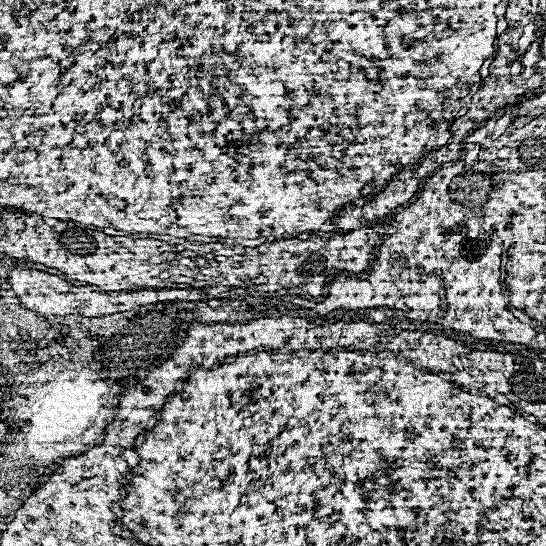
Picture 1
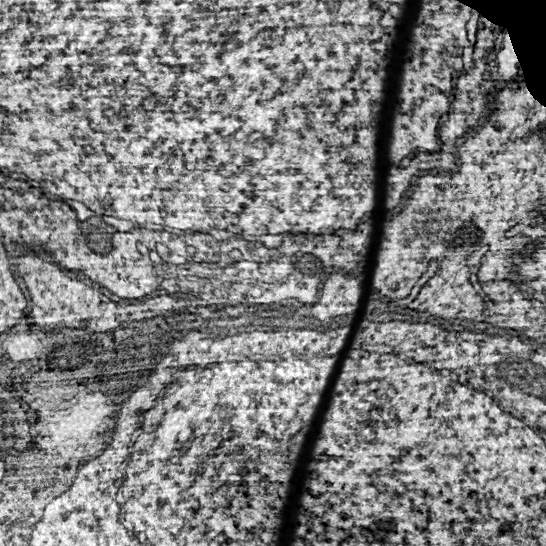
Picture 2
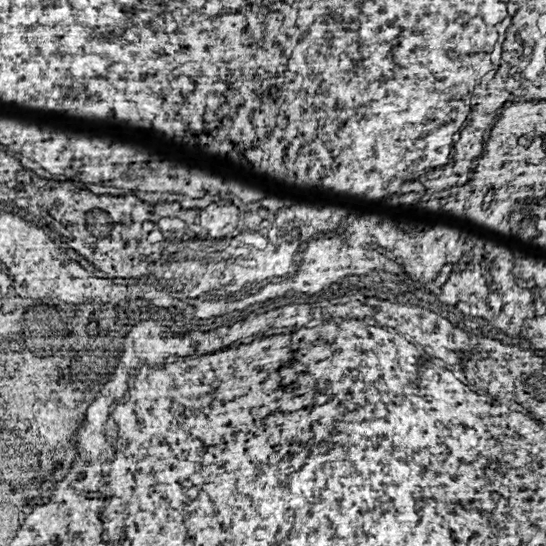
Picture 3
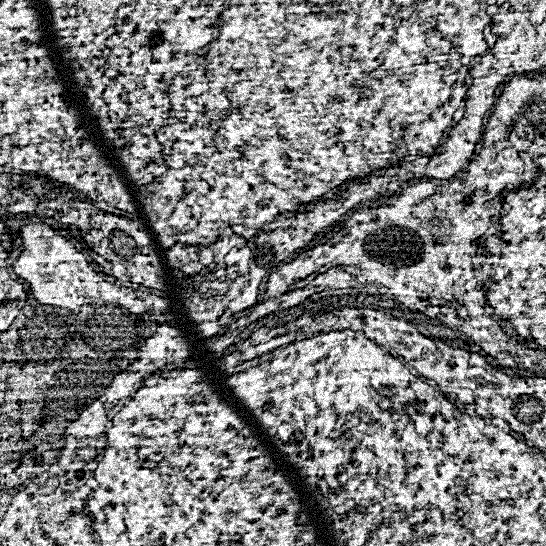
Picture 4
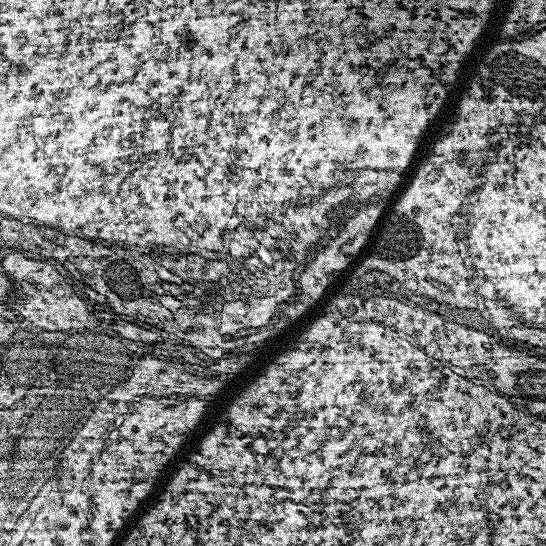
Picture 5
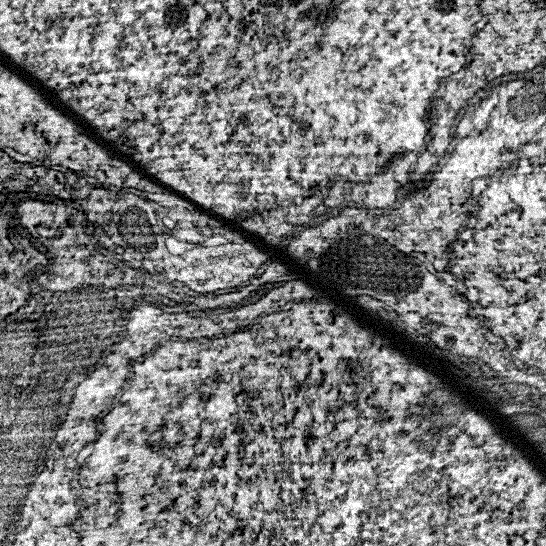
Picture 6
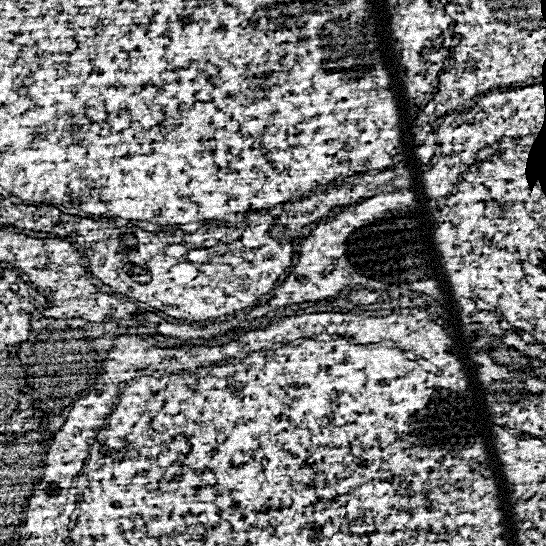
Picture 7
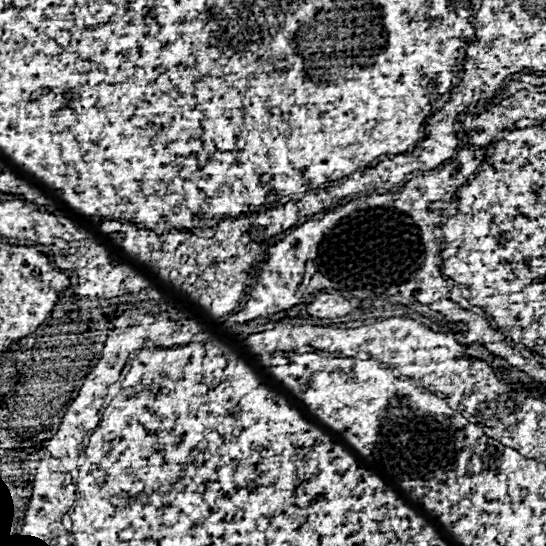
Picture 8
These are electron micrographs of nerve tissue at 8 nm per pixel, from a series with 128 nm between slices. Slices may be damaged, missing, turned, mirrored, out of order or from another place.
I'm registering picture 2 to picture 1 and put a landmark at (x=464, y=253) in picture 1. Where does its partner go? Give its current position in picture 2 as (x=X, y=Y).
(x=445, y=249)

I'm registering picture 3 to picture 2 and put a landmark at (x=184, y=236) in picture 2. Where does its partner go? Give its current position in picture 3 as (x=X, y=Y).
(x=195, y=209)

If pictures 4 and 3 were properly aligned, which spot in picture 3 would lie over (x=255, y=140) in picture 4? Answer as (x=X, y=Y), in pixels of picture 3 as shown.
(x=274, y=167)

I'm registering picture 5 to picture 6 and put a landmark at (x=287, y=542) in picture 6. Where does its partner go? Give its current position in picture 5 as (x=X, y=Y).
(x=260, y=524)

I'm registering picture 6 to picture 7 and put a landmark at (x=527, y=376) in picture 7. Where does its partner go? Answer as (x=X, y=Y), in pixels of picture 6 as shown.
(x=523, y=414)

